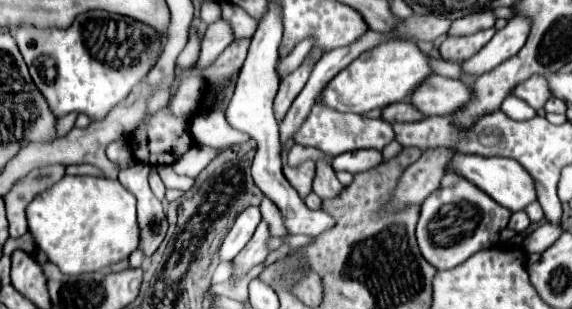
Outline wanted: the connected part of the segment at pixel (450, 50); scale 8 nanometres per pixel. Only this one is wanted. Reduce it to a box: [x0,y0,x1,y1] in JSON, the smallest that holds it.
[440,29,496,61]

